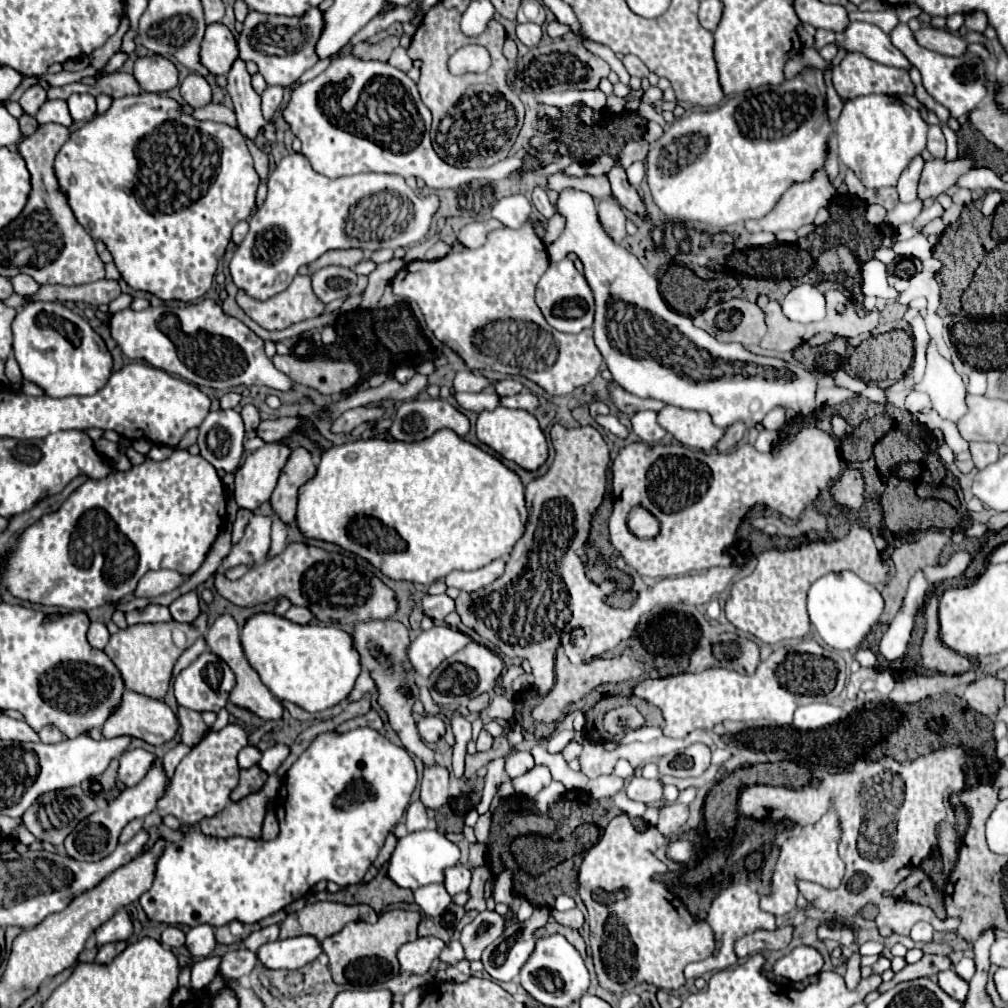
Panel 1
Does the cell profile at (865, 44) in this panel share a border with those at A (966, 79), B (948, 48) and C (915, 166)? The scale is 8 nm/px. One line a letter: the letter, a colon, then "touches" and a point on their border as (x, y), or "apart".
A: touches (900, 51)
B: apart
C: apart

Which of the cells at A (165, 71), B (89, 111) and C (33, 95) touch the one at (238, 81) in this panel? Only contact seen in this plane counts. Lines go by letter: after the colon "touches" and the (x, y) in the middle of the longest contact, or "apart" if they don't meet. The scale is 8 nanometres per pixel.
A: apart
B: apart
C: apart

